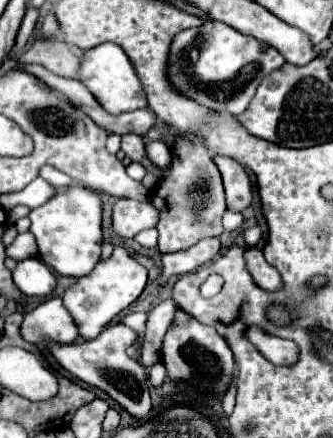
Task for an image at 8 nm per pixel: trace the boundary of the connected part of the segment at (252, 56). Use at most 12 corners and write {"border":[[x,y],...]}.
{"border":[[221,21],[173,39],[169,79],[241,115],[285,59]]}

